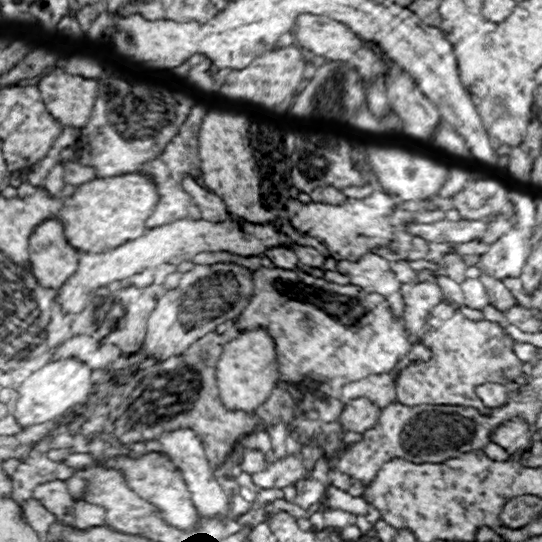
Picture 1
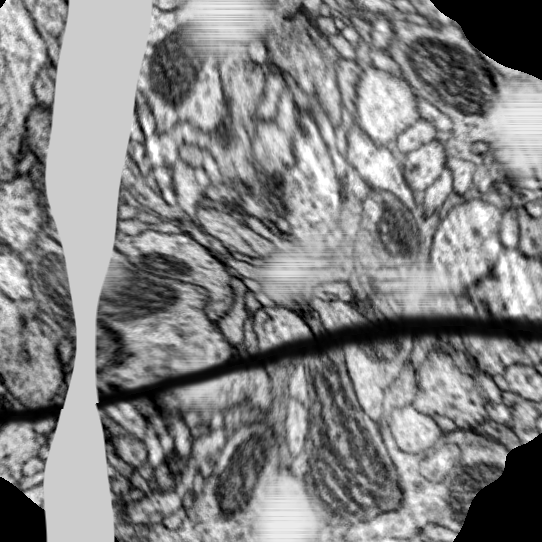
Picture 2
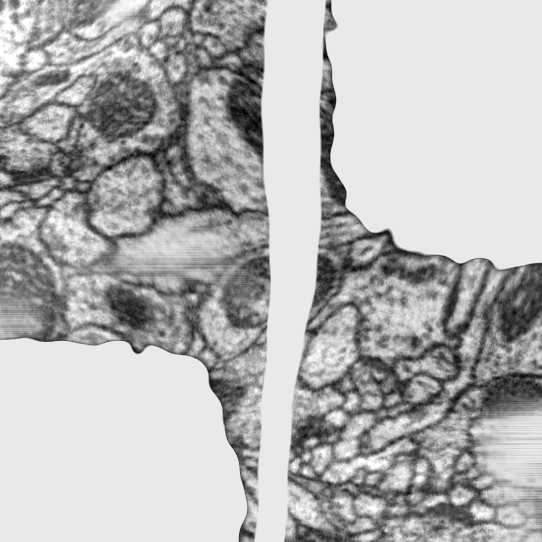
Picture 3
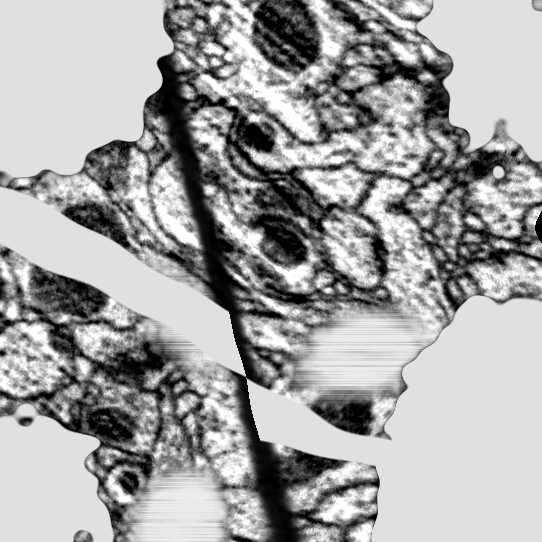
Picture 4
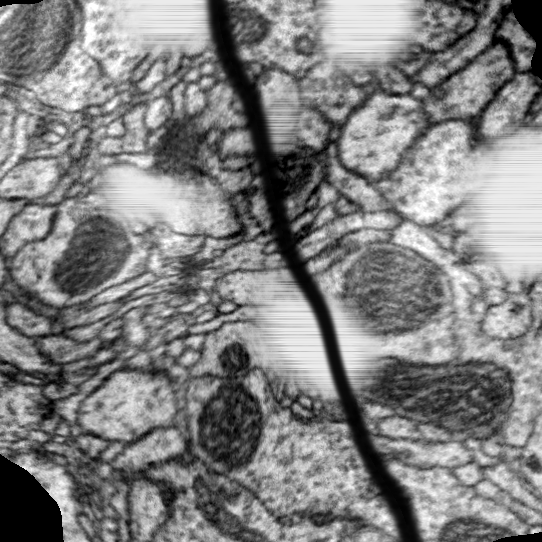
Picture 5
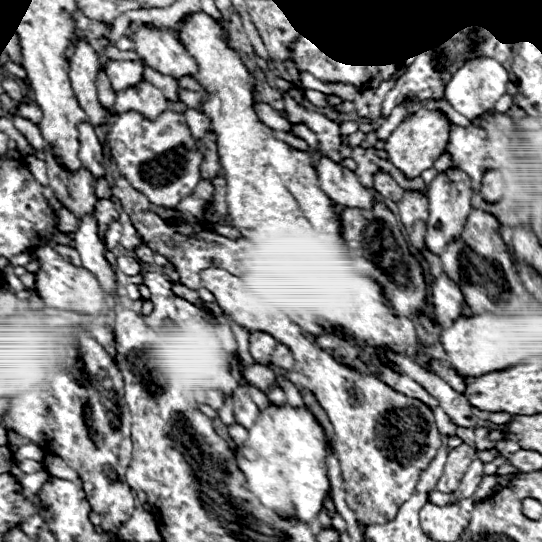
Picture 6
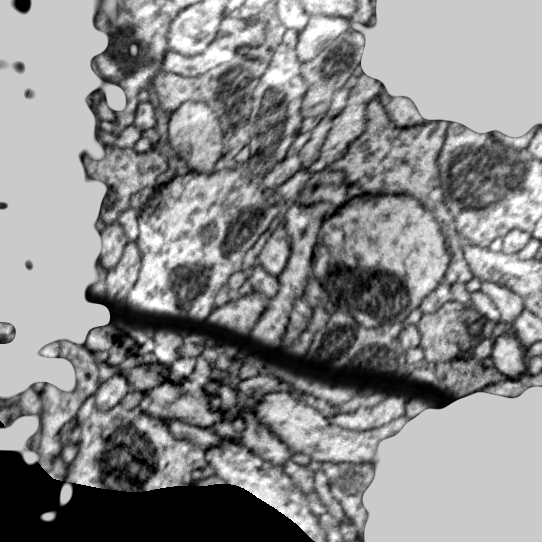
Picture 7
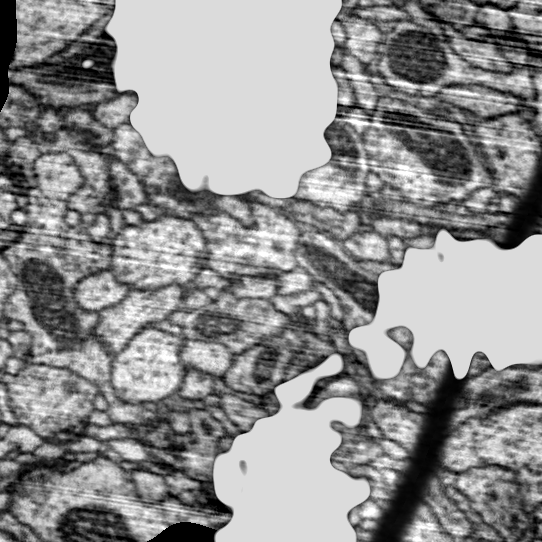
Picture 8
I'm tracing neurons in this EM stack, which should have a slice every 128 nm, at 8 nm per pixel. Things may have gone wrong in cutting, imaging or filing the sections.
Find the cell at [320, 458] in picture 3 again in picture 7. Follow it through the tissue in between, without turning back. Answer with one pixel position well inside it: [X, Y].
[144, 113]

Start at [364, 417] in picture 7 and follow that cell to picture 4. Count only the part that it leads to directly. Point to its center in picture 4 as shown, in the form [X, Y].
[288, 42]

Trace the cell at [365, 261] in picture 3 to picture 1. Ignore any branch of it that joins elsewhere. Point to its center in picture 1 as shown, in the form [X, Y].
[285, 258]

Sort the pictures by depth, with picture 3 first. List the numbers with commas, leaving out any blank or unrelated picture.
3, 1, 7, 8, 4, 2, 5, 6

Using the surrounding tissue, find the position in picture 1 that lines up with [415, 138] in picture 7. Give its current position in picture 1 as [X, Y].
[147, 182]

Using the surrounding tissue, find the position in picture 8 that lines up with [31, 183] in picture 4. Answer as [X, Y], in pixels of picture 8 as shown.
[121, 139]

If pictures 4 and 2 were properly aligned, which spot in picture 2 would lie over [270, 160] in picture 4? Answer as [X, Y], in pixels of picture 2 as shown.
[68, 329]

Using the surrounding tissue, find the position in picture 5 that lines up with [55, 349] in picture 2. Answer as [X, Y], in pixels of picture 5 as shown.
[255, 506]

